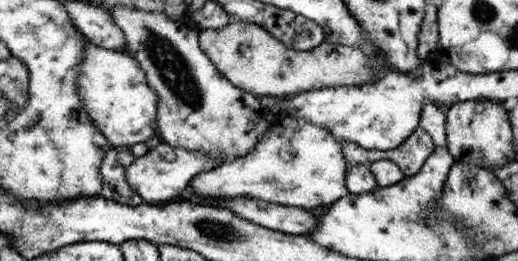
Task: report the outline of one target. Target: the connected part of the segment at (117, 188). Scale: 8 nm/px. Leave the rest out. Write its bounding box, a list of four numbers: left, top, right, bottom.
[98,147,143,206]

